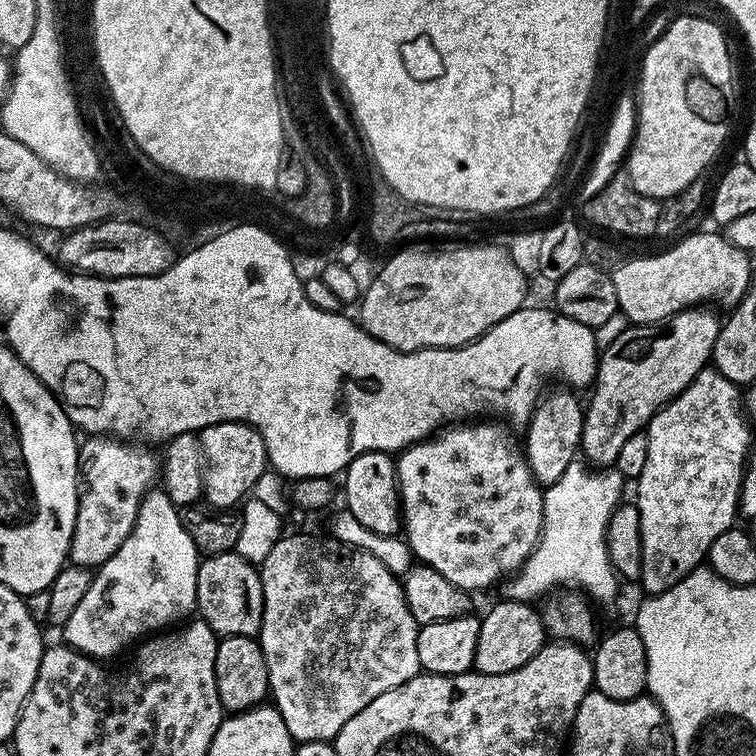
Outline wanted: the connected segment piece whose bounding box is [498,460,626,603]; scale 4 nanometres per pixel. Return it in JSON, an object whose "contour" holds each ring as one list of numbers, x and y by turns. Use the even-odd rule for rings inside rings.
{"contour":[[575,460,566,468,557,482,545,487,543,491,543,530,535,550,524,560,508,581,500,587,499,597,503,600,516,600,533,603,535,599,545,597,557,588,571,588,586,593,593,601,608,602,615,598,620,579,609,560,609,548,606,546,606,530,610,515,623,501,622,492,626,481,615,468,592,469,583,461]]}

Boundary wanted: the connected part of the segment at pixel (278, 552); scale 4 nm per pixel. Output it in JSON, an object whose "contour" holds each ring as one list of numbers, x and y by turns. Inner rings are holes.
{"contour":[[284,534,270,550,270,554,266,555,264,562,259,565,258,571,264,595,264,613,258,639,268,667,270,700,282,714,282,722,286,722,286,730,290,730,293,741,300,744,309,744,319,740,335,741,342,726,346,726,346,722,350,722,350,718,354,718,354,714,358,714,358,710,370,706,370,702,374,702,374,698,378,698,378,694,386,694,386,690,394,690,394,686,402,686,402,682,410,682,410,678,421,675,422,669,418,662,418,634,421,625,417,624,414,614,410,614,410,606,404,597,403,583,374,554,333,538,323,540,320,536]]}

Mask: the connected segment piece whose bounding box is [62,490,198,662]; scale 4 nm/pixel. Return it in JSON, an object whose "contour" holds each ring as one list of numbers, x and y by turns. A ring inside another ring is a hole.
{"contour":[[163,490,148,491,144,495,144,501,140,503,134,530,126,538,126,542,118,546,116,553,95,569,90,590,86,590,86,595,82,597,82,602,78,602,74,614,70,614,68,621,62,625,65,636,63,639,92,659,108,662,111,656,124,651,127,653,137,642,191,617,196,606,197,563,196,547,190,534,186,534,182,526,177,505,170,502]]}

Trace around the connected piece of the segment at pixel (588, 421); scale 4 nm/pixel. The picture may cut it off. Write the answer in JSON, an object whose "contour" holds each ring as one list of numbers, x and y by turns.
{"contour":[[708,306,687,308,684,312,675,312,669,320,661,320,659,324,630,326,618,334,610,346,602,349,598,356,594,387,591,389,592,401,587,401,584,409,584,429,580,439,580,452,589,465,615,465,618,450,622,450,623,444,633,434,645,431,653,416,679,392,686,390,686,386,694,382,699,372,709,367,722,323,721,317,716,317,710,309]]}

